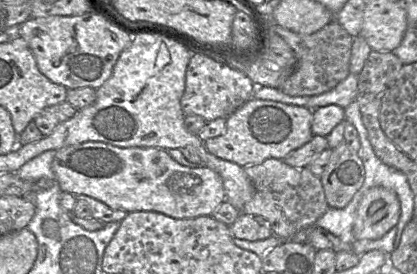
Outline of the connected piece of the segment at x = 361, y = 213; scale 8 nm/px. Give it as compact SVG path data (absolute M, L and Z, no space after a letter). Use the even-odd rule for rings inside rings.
M381 186L370 188L356 210L352 229L355 239L380 239L397 225L400 212L400 201L393 190Z

